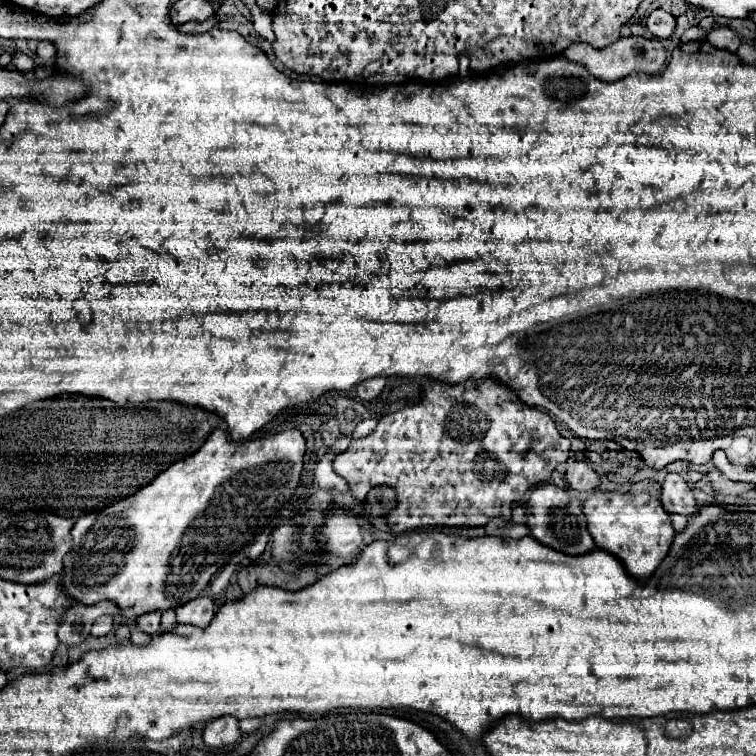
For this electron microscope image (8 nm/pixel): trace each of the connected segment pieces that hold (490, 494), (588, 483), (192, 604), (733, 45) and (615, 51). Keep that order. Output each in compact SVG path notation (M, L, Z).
M491 377L481 379L481 381L473 381L471 379L471 381L465 381L465 383L459 383L459 385L449 385L449 383L441 383L441 381L431 379L429 385L425 387L421 403L406 406L398 411L382 416L379 419L379 423L377 423L377 427L373 429L373 433L369 433L367 437L361 437L361 439L353 439L349 449L335 457L333 471L337 475L341 475L349 483L353 495L359 501L365 501L367 493L373 487L379 487L379 485L393 487L395 489L397 505L387 513L385 519L387 519L387 525L391 527L391 531L403 533L403 531L411 531L411 529L419 529L419 527L483 527L483 525L487 525L487 521L491 517L505 517L507 521L511 521L513 503L521 501L525 497L525 493L529 489L533 489L535 485L549 481L551 473L563 461L567 461L567 459L569 459L569 439L559 435L553 419L547 413L543 413L543 411L539 411L535 407L527 407L523 401L519 401L519 397L515 395L513 389L505 387L497 379L491 379Z
M573 461L567 467L567 485L575 491L591 491L599 487L599 475L587 465L587 461Z
M197 597L195 601L189 601L187 605L181 605L175 609L177 623L195 625L195 627L207 627L215 615L213 611L213 599L211 597Z
M717 27L717 29L713 29L713 31L709 33L707 41L709 41L711 45L719 47L719 49L727 49L727 51L733 51L733 53L735 53L737 47L741 45L739 37L737 37L731 29L727 29L727 27Z
M627 37L619 39L603 49L595 49L587 43L571 43L565 51L563 57L569 61L577 61L583 67L587 67L597 79L601 81L619 81L631 71L645 71L645 73L659 73L665 67L665 49L659 39L645 39L645 37Z

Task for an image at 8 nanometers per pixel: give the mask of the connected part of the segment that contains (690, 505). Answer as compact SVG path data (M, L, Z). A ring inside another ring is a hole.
M669 473L663 487L661 487L661 503L667 513L679 513L691 517L699 511L699 505L693 497L689 485L677 473Z

